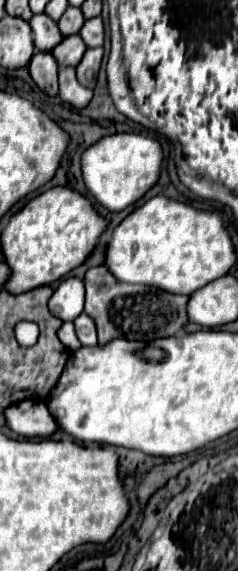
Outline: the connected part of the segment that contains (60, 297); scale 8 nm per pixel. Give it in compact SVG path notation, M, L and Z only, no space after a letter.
M66 277L64 281L60 281L56 293L50 297L48 307L52 309L54 317L60 317L62 321L74 321L84 311L84 299L86 289L82 279Z

